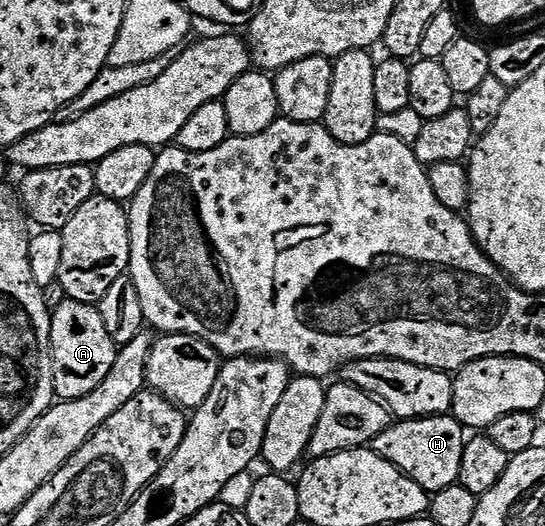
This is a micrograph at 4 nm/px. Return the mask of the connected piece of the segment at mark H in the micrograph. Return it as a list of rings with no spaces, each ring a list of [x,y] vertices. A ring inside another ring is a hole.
[[[451,414],[431,415],[425,419],[402,419],[393,422],[385,431],[378,433],[370,444],[371,450],[377,451],[390,465],[398,468],[410,481],[417,483],[422,490],[435,493],[447,487],[457,486],[462,469],[462,453],[466,442],[466,429],[453,419]]]

